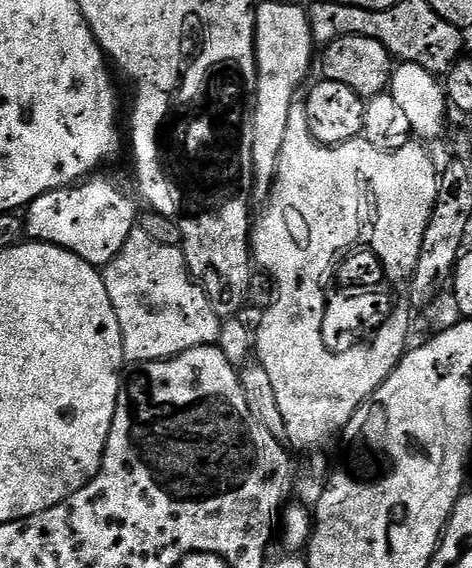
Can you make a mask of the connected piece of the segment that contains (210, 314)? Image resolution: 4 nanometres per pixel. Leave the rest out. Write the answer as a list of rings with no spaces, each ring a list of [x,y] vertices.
[[[135,230],[127,238],[127,242],[123,242],[113,261],[104,265],[103,275],[107,298],[111,300],[115,318],[119,320],[123,354],[130,365],[152,360],[169,360],[170,357],[191,348],[216,345],[221,333],[222,317],[217,316],[215,310],[211,310],[211,302],[207,302],[207,294],[198,286],[185,265],[185,255],[180,247],[155,242],[148,230]]]

